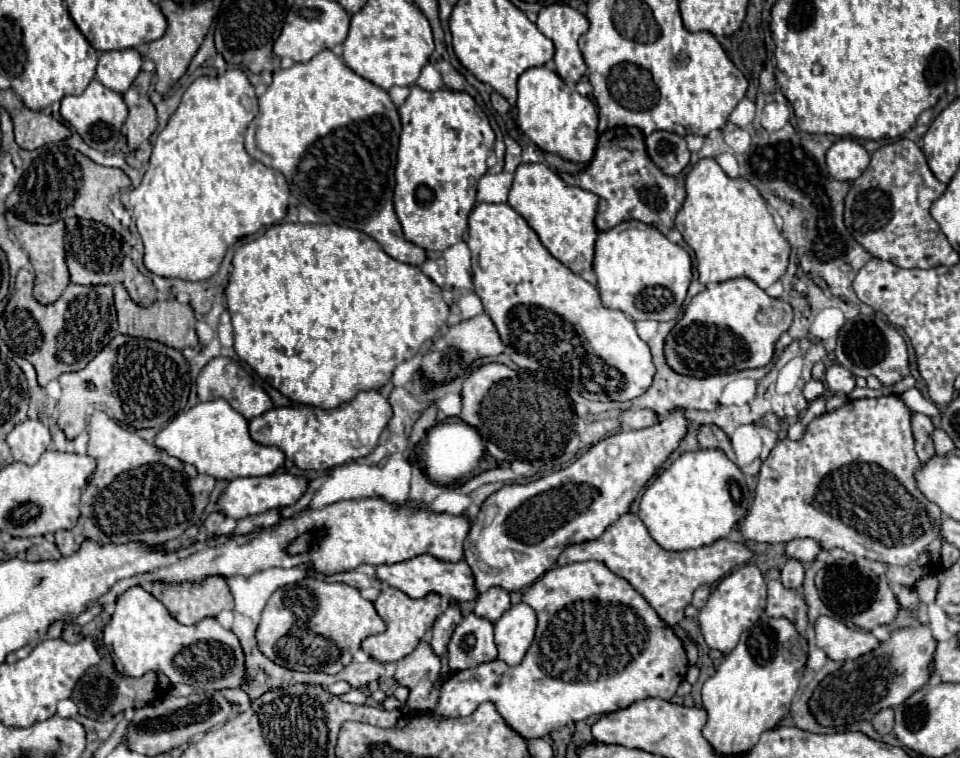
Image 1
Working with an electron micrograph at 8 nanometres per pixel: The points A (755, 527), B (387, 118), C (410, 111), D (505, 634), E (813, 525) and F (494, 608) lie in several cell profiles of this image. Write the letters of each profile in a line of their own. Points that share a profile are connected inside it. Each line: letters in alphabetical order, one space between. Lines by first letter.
A E
B
C
D
F

